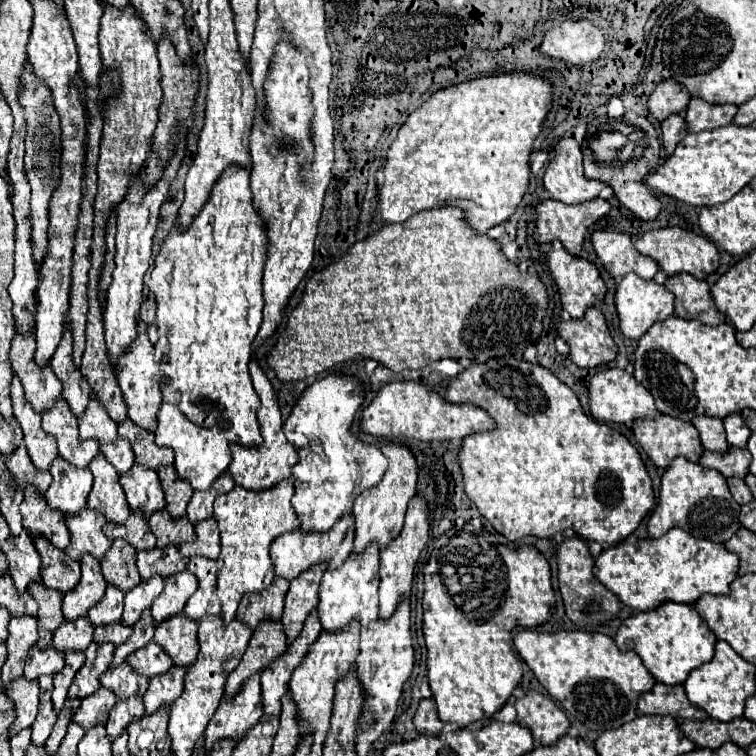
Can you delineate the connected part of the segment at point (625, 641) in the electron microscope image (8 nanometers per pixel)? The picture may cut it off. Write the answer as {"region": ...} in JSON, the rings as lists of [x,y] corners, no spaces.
{"region":[[[665,602],[657,610],[637,612],[627,618],[615,636],[615,644],[621,652],[635,650],[657,682],[677,686],[687,680],[691,670],[713,658],[717,638],[693,606]]]}

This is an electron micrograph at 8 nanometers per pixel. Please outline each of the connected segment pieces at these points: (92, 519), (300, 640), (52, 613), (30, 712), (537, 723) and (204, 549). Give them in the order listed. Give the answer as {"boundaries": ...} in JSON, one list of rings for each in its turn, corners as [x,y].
{"boundaries":[[[[83,508],[77,514],[65,514],[67,528],[71,532],[71,544],[67,546],[67,554],[73,560],[79,560],[83,554],[93,554],[95,558],[103,558],[111,548],[111,540],[103,534],[103,524],[107,522],[103,512],[95,512],[91,508]]],[[[313,610],[307,616],[301,634],[287,646],[287,650],[281,656],[277,656],[277,660],[273,660],[269,664],[269,668],[263,670],[261,686],[263,686],[265,714],[275,714],[277,716],[281,712],[281,696],[287,692],[291,672],[303,662],[303,656],[307,654],[307,648],[317,640],[319,632],[321,632],[319,614],[317,614],[317,610]]],[[[41,582],[31,584],[29,590],[39,604],[39,640],[37,640],[37,644],[39,644],[39,648],[47,648],[51,644],[53,630],[65,620],[63,612],[61,612],[63,594],[47,588]]],[[[19,676],[7,684],[7,696],[15,700],[17,718],[11,726],[11,736],[23,728],[31,728],[39,712],[39,682]]],[[[527,692],[525,698],[515,702],[517,722],[527,726],[533,740],[541,746],[553,746],[569,730],[565,712],[547,696],[539,692]]],[[[207,518],[207,520],[201,520],[195,524],[195,542],[187,542],[187,544],[181,544],[179,550],[185,554],[185,556],[195,556],[195,554],[203,554],[207,558],[217,558],[219,556],[219,550],[221,550],[221,542],[219,542],[219,528],[217,528],[217,522],[215,518]]]]}

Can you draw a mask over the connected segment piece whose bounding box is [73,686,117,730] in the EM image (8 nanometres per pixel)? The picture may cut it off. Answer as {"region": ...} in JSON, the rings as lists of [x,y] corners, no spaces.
{"region":[[[99,688],[95,694],[81,700],[81,706],[77,708],[73,720],[77,724],[83,724],[85,730],[91,728],[91,724],[107,722],[107,712],[111,710],[111,704],[115,704],[115,694],[109,688]]]}

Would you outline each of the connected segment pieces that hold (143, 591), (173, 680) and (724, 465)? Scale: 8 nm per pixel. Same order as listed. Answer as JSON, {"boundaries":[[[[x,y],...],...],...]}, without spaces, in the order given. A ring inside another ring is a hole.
{"boundaries":[[[[151,576],[149,580],[137,584],[135,588],[131,588],[127,594],[125,594],[125,612],[123,612],[123,622],[127,626],[133,626],[143,608],[151,606],[151,602],[155,600],[155,596],[159,596],[163,592],[163,586],[165,586],[165,580],[163,576]]],[[[173,666],[169,672],[155,676],[149,680],[149,688],[143,694],[143,702],[145,702],[145,710],[149,712],[157,712],[157,708],[161,704],[173,704],[175,698],[181,694],[183,690],[183,676],[185,676],[187,668],[185,666]]],[[[731,448],[727,454],[705,450],[699,464],[705,468],[719,470],[725,478],[733,478],[733,476],[745,478],[749,474],[751,454],[747,450],[739,450],[739,448]]]]}

